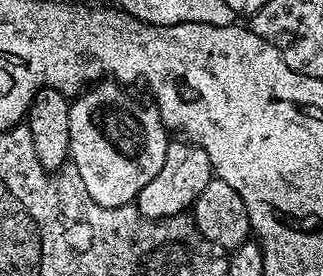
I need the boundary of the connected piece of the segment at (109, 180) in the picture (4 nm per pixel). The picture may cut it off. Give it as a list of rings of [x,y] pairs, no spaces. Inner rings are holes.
[[[99,81],[70,100],[70,162],[81,173],[89,197],[102,207],[125,207],[138,200],[141,189],[165,165],[169,132],[158,109],[130,95],[118,81]]]

